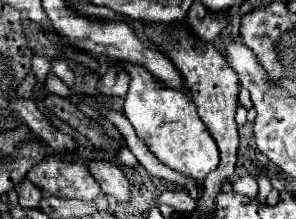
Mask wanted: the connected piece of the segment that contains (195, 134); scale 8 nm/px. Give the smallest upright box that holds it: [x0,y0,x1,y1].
[124,64,218,182]

